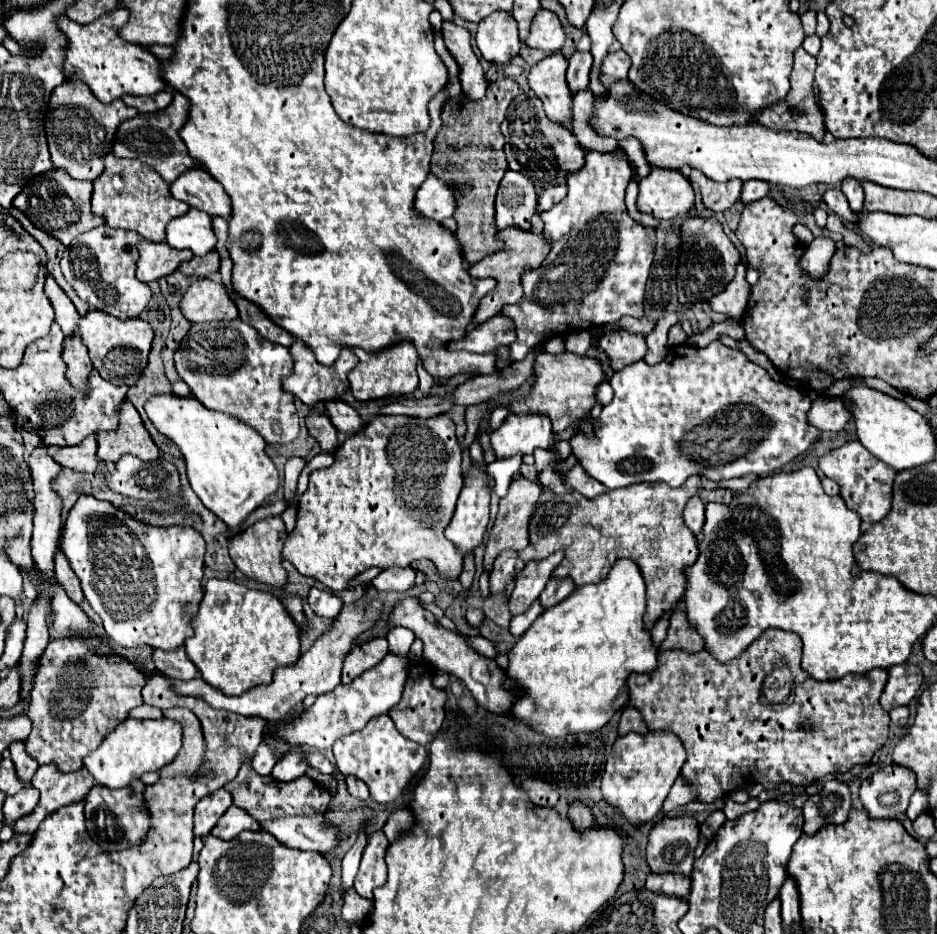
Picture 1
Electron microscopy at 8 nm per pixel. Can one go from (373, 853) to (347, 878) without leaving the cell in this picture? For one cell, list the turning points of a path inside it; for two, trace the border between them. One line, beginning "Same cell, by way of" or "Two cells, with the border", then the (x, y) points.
Two cells, with the border (353, 887), (356, 874), (359, 870), (362, 854), (364, 853), (365, 845), (367, 845), (368, 835)

